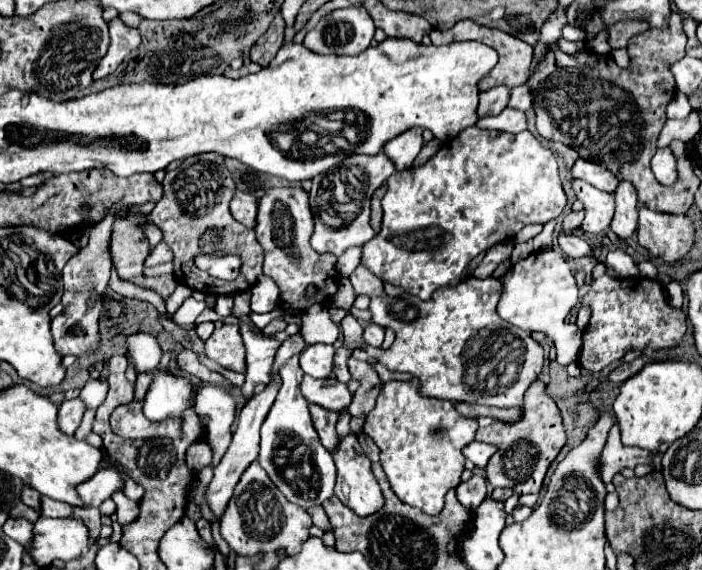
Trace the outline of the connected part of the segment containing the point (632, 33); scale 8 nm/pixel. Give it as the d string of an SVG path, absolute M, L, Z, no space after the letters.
M620 21L616 23L616 27L610 29L610 47L612 49L620 49L620 47L628 47L630 39L644 33L648 29L646 21Z

